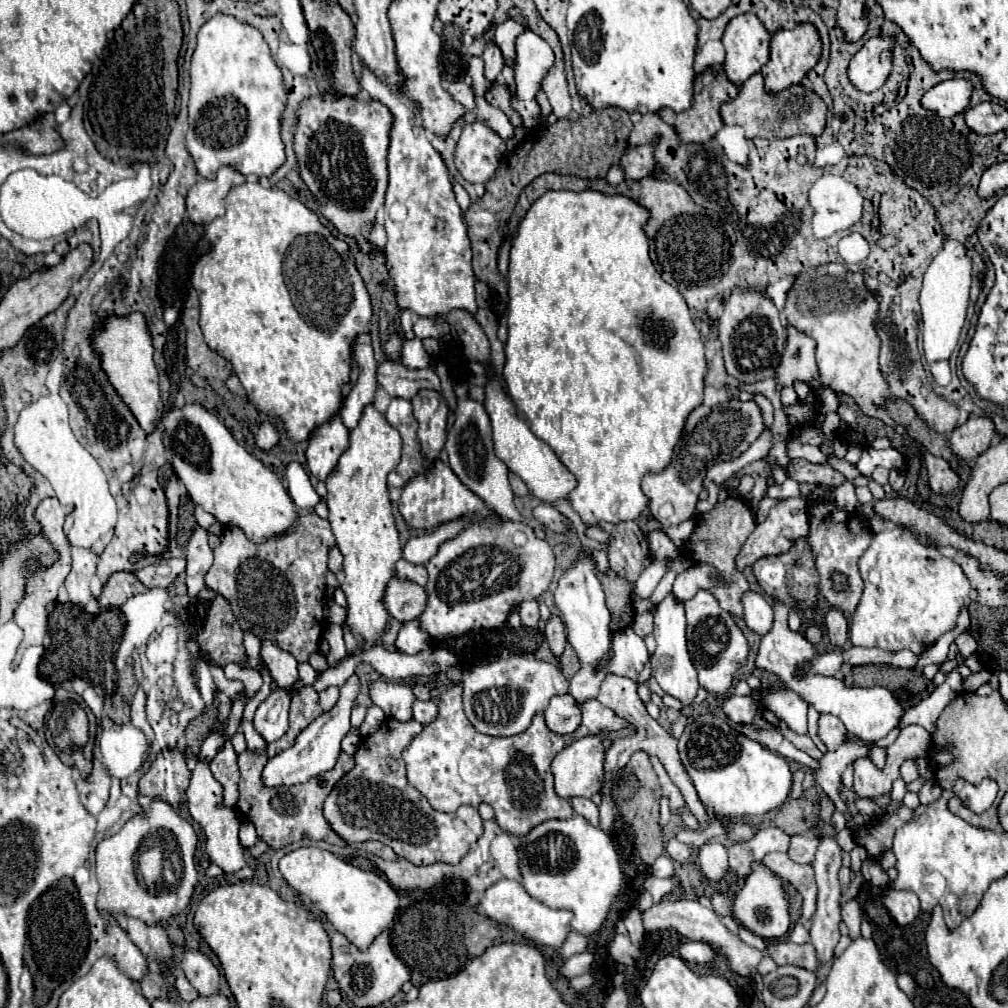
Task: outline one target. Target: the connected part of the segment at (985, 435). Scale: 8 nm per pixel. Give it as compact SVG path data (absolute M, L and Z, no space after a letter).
M971 416L967 418L967 422L963 422L951 432L949 442L951 442L953 454L965 460L975 460L979 454L983 454L983 450L991 446L995 434L997 432L991 418Z

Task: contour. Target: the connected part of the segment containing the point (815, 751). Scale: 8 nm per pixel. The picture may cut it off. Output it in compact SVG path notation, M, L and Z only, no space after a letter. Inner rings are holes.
M777 726L777 730L787 738L787 740L791 740L799 750L805 750L809 756L813 756L813 758L817 758L817 760L821 760L821 750L815 746L815 742L811 740L811 736L799 736L799 734L791 734L791 730L787 730L785 726Z

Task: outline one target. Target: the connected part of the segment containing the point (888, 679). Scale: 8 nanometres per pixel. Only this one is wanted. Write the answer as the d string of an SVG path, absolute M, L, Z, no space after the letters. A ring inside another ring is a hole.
M855 666L849 676L845 676L847 686L873 687L885 686L895 694L895 698L907 708L909 696L925 698L937 686L933 680L927 680L923 672L915 668L895 668L895 666Z

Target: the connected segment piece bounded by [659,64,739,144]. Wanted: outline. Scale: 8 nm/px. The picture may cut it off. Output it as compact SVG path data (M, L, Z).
M723 64L709 66L695 80L695 104L693 106L679 114L669 114L669 108L663 108L663 114L659 110L659 116L677 128L677 134L679 134L679 138L683 138L683 142L699 142L701 144L701 142L711 140L723 128L723 120L719 116L719 106L723 102L729 102L729 98L735 98L737 94L739 94L739 86L727 78Z

